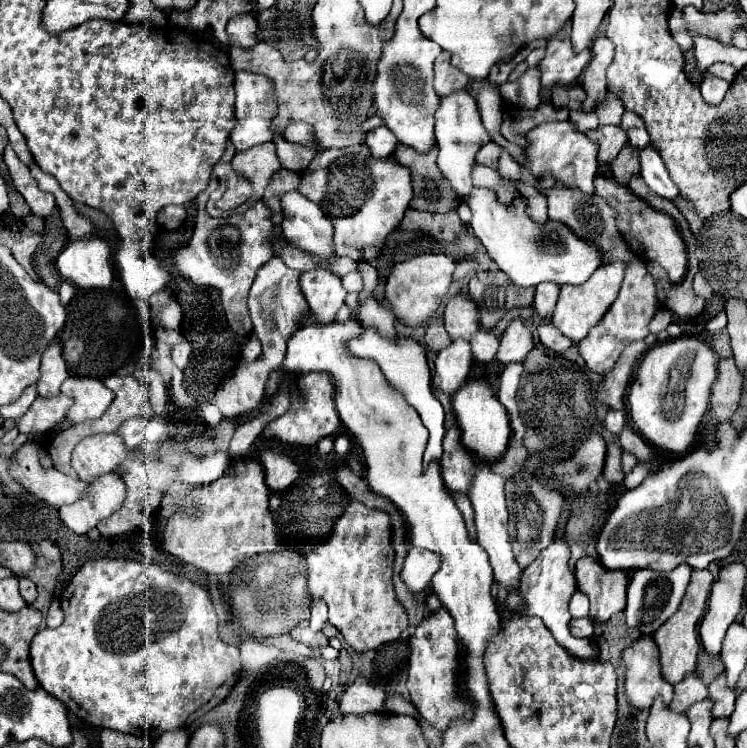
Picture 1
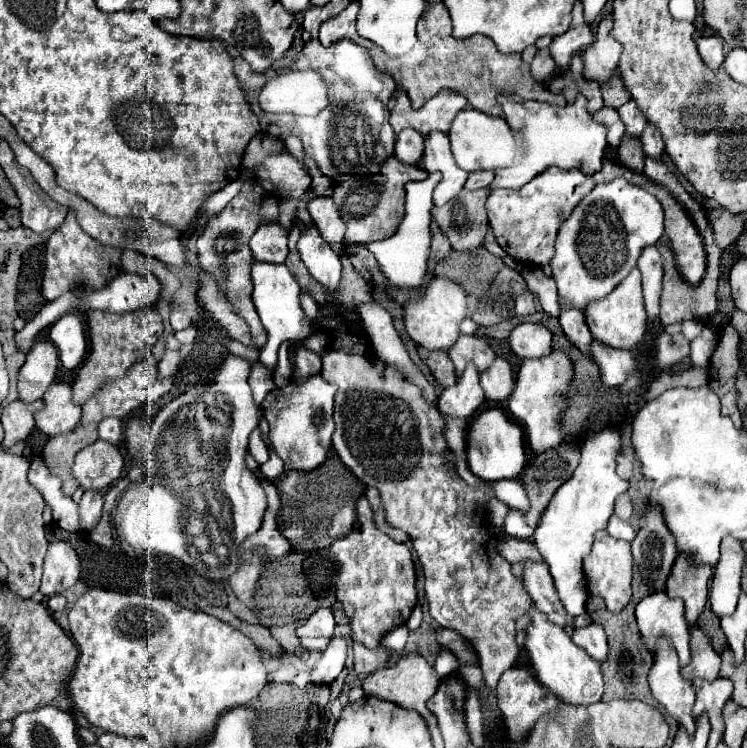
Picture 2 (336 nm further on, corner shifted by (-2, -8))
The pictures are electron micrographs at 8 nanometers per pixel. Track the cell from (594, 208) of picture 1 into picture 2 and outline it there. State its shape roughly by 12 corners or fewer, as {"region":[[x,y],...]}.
{"region":[[597,184],[561,224],[559,300],[607,296],[663,234],[655,196]]}

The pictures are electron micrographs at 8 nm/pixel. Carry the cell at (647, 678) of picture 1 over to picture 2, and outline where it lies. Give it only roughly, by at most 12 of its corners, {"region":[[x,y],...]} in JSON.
{"region":[[665,592],[637,608],[641,642],[655,654],[669,638],[685,668],[691,662],[689,628],[681,600]]}

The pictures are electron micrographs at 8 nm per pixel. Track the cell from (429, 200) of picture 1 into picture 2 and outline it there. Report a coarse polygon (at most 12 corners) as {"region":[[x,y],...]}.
{"region":[[463,188],[431,216],[453,250],[471,252],[487,234],[489,190]]}

